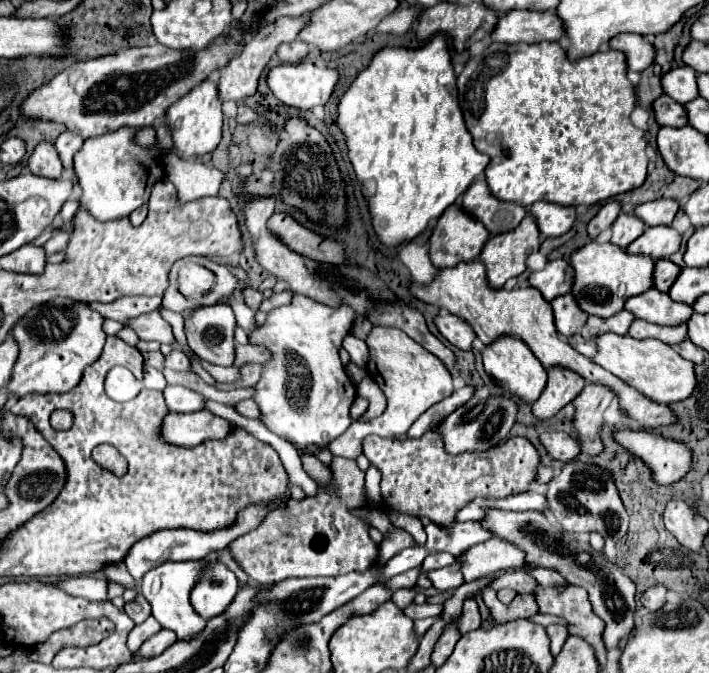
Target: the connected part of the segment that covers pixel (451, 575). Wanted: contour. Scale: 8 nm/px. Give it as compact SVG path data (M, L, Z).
M452 563L452 565L448 565L448 567L430 571L430 573L428 573L428 579L432 581L432 585L434 585L438 591L458 589L458 587L464 583L462 571L460 571L460 565L458 565L458 563Z

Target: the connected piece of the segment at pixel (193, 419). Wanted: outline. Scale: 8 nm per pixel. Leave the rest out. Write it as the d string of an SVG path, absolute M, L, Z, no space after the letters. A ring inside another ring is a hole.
M206 409L194 413L170 413L164 421L162 437L180 447L194 447L206 439L224 439L236 429L234 423Z

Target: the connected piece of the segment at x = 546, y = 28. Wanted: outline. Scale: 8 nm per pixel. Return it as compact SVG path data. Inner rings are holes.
M518 9L502 15L502 21L498 19L492 39L500 43L540 43L558 41L562 35L564 25L554 11Z

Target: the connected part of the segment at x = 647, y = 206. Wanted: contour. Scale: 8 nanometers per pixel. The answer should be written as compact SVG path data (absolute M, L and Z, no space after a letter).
M658 199L658 201L648 201L636 207L636 215L646 223L646 225L670 225L674 215L678 211L678 201L670 199Z

